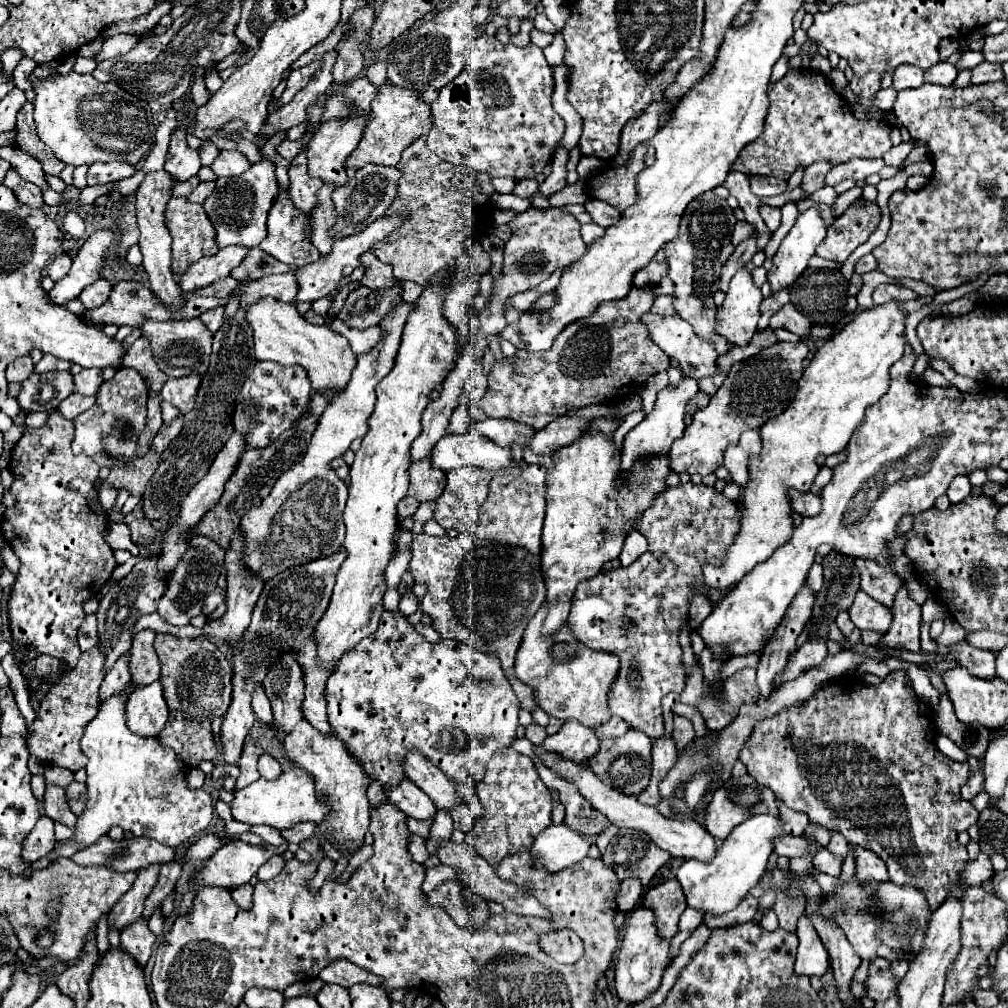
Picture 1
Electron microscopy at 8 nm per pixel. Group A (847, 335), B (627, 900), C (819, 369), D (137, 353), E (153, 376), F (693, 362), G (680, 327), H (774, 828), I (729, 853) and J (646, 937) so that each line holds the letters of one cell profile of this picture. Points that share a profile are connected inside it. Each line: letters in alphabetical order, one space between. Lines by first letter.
A C
B
D E
F G
H I
J

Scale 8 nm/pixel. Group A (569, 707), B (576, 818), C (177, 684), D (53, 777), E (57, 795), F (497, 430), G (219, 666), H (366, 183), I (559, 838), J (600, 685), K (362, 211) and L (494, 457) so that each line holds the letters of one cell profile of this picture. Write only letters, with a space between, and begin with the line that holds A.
A J
B
C G
D
E
F
H K
I
L

